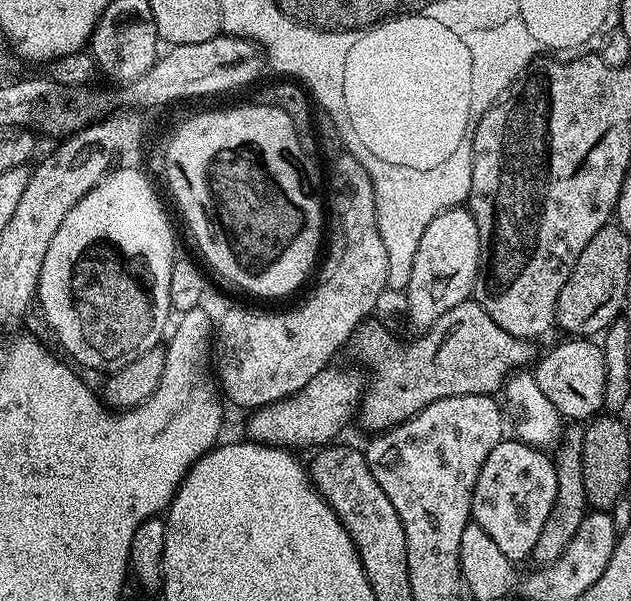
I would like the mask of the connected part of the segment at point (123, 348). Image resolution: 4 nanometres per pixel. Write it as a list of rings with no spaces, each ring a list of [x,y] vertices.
[[[119,167],[109,171],[100,184],[66,213],[66,221],[58,225],[58,233],[54,233],[50,249],[46,249],[38,281],[38,307],[40,303],[57,341],[82,366],[103,373],[130,365],[134,357],[142,357],[142,353],[154,349],[165,338],[170,327],[168,315],[173,314],[170,269],[178,258],[172,223],[151,181],[136,167]]]

